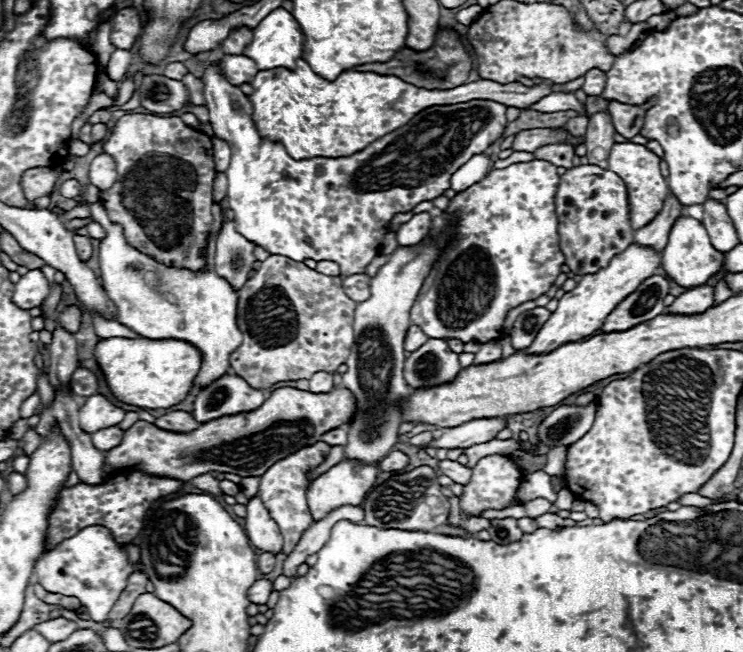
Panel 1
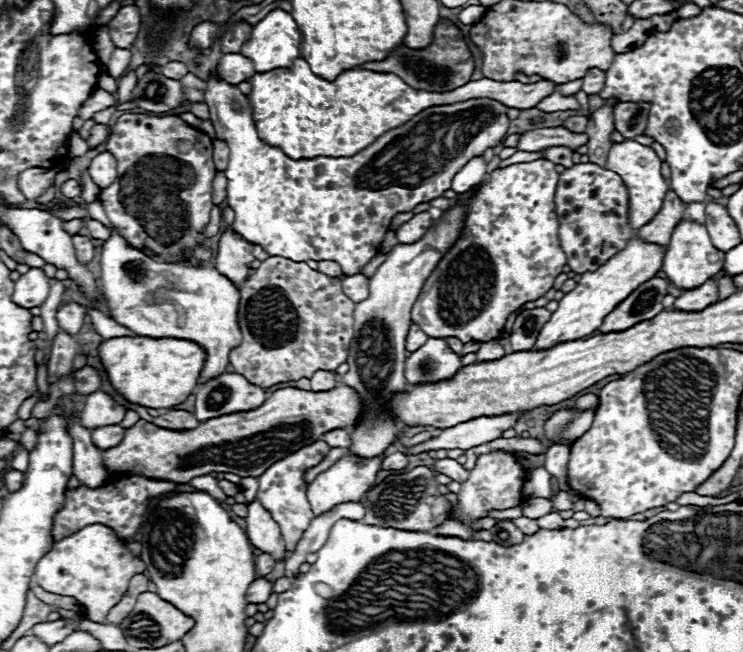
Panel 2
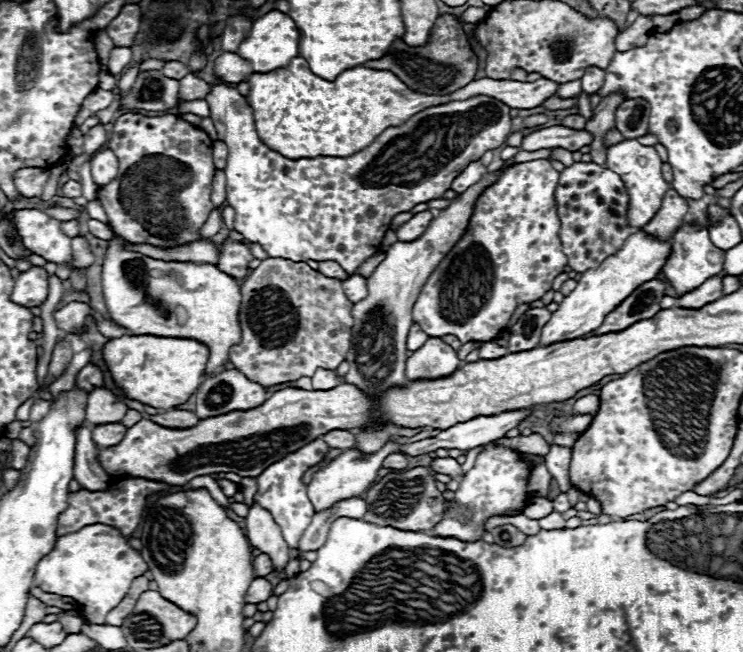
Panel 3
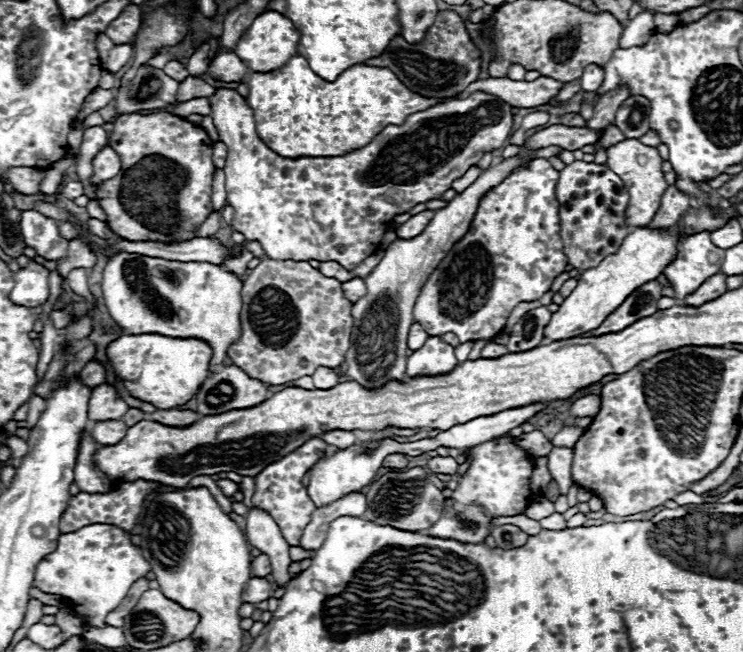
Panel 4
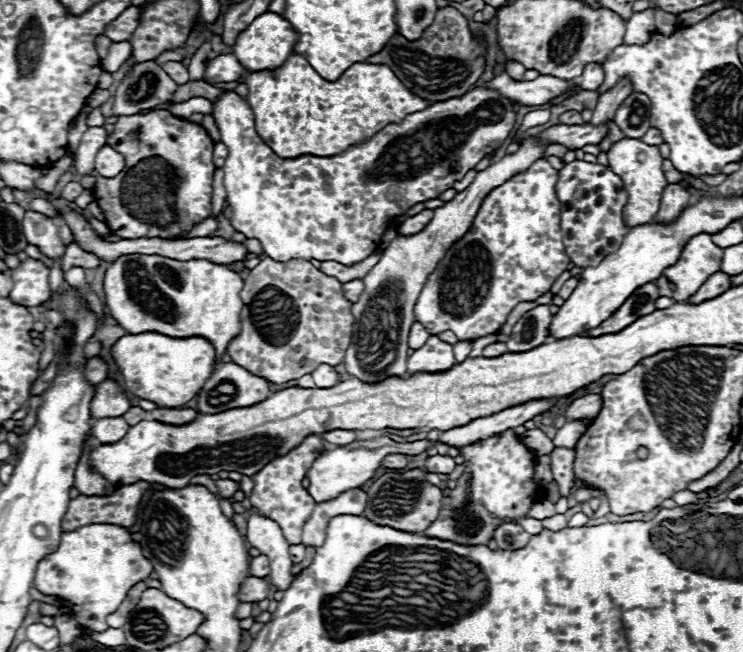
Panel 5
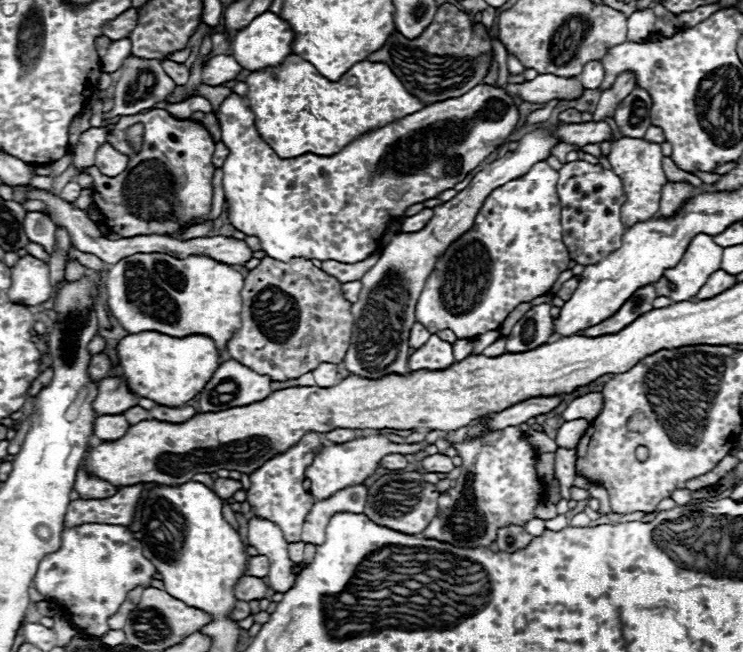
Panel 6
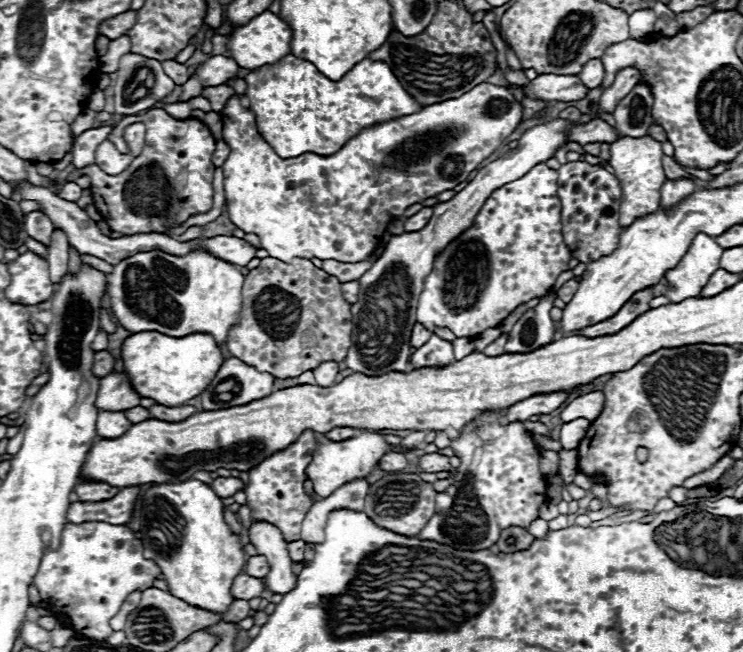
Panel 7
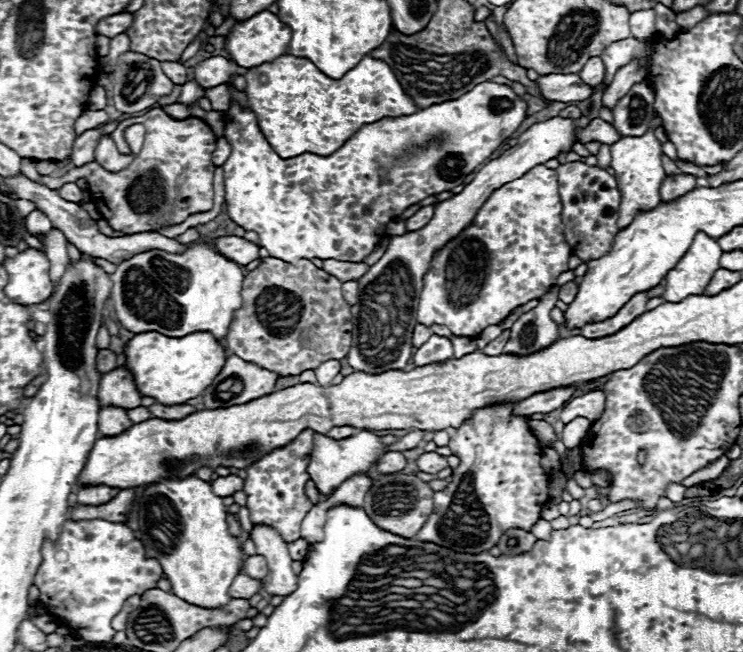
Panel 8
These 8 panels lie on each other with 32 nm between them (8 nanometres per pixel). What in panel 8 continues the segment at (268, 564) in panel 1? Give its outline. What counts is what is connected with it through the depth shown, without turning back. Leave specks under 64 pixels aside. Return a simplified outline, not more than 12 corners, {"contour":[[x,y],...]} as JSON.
{"contour":[[248,556],[242,572],[262,580],[268,574],[264,556]]}

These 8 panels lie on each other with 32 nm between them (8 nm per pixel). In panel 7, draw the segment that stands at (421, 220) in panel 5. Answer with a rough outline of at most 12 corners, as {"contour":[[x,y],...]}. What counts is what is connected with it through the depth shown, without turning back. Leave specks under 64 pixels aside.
{"contour":[[432,208],[404,220],[404,232],[422,230],[432,218]]}

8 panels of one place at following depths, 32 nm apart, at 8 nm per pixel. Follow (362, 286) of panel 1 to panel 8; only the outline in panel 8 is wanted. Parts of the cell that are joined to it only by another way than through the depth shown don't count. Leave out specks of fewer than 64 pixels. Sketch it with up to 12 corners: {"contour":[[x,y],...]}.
{"contour":[[344,282],[342,292],[348,304],[358,302],[358,282]]}

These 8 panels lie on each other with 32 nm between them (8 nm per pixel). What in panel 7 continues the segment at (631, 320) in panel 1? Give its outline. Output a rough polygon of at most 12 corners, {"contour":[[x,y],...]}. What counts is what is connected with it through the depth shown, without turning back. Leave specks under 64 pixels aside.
{"contour":[[652,288],[636,292],[612,318],[576,334],[616,334],[648,312]]}

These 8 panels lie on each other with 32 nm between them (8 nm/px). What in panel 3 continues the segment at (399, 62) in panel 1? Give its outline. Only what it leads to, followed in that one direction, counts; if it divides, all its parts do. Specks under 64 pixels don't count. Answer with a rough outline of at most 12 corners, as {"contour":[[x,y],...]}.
{"contour":[[440,16],[426,46],[394,42],[364,64],[426,94],[450,94],[478,70],[458,18]]}

